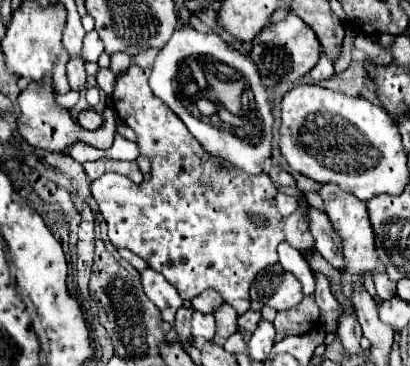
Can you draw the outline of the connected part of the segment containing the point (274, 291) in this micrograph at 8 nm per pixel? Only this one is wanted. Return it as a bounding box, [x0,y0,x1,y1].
[251,264,303,310]

